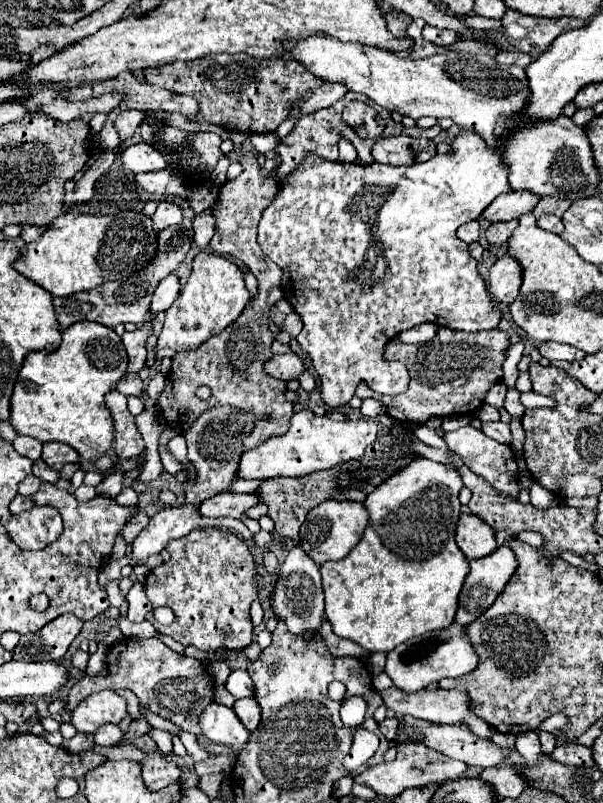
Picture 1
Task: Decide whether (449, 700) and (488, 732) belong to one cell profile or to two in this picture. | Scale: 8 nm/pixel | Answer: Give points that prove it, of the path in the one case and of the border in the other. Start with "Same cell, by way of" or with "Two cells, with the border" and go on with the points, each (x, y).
Same cell, by way of (468, 716)

